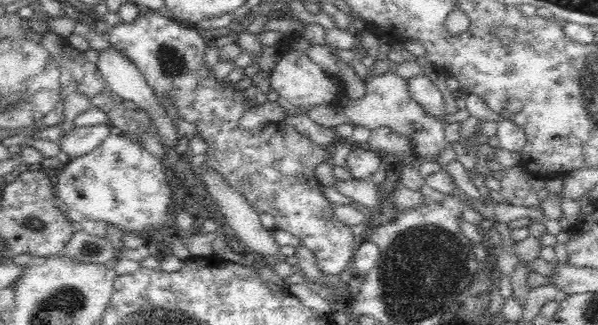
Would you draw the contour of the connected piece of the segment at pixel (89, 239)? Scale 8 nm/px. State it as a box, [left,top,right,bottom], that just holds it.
[62,217,116,266]

